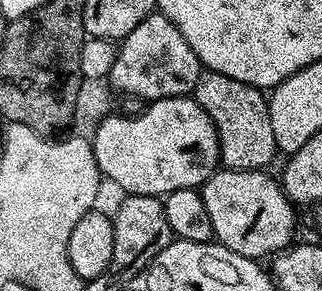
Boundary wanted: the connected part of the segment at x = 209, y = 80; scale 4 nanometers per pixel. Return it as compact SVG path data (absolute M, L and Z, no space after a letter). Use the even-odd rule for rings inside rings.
M203 70L194 86L192 98L202 106L204 113L208 113L218 134L218 157L223 168L231 171L260 171L269 168L269 163L273 161L274 155L279 154L279 149L270 120L270 104L259 88L244 81L236 81L236 77L224 77L224 73Z

